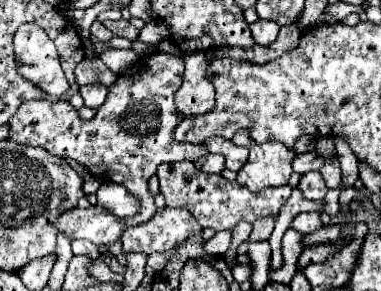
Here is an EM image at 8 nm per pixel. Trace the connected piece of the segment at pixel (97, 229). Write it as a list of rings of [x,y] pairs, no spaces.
[[[90,206],[84,210],[82,208],[68,210],[58,218],[54,226],[70,240],[86,238],[98,248],[114,244],[124,232],[124,226],[120,224],[120,220],[110,212],[104,212],[100,206]]]

